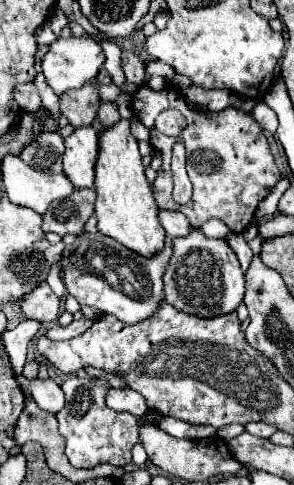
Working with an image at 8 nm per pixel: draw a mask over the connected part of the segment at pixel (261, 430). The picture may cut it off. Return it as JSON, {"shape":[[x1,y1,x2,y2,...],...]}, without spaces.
{"shape":[[250,422,250,424,246,424,246,430,258,438,270,438,276,432,274,426,266,426,262,422]]}

